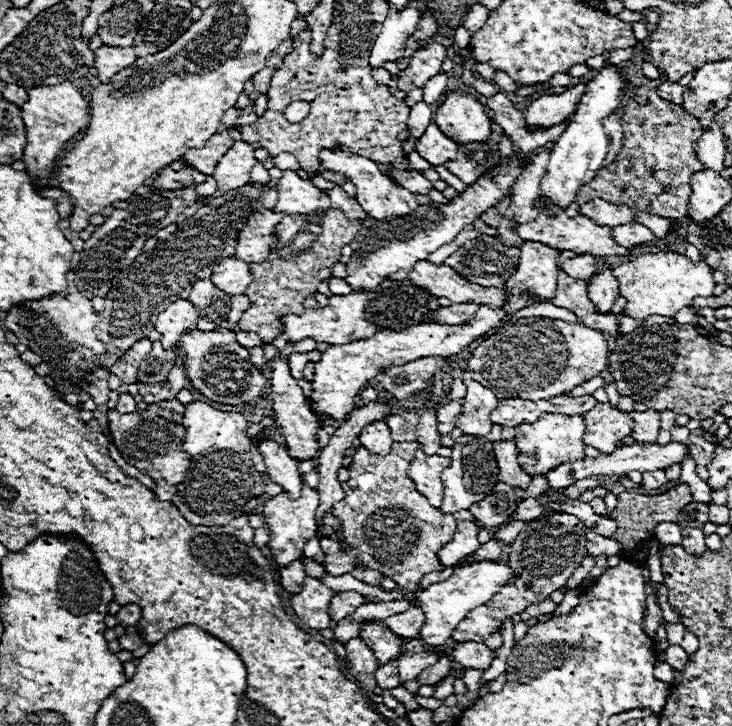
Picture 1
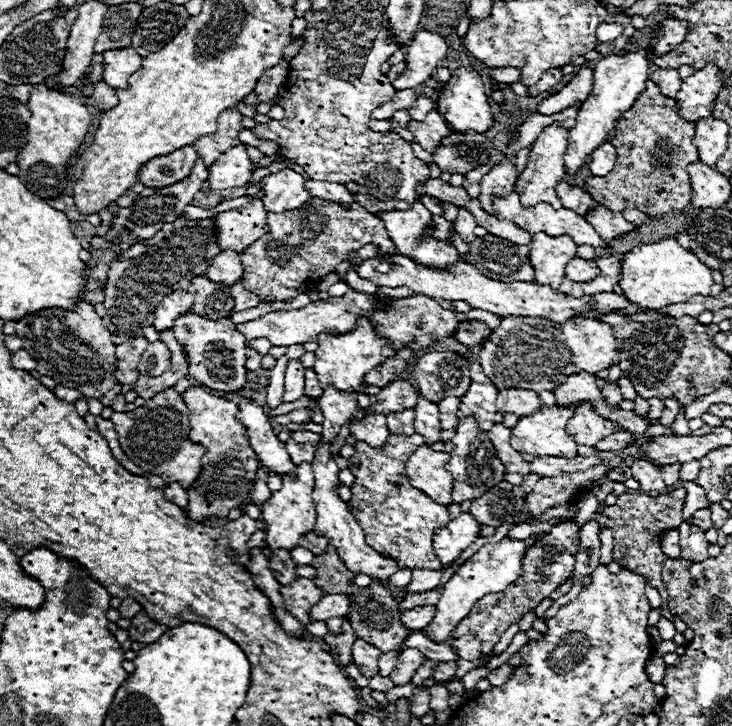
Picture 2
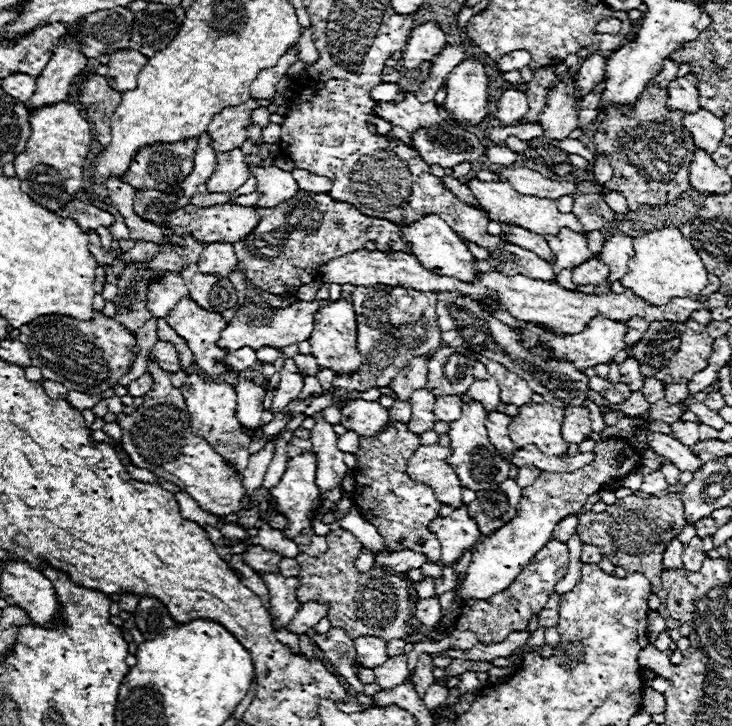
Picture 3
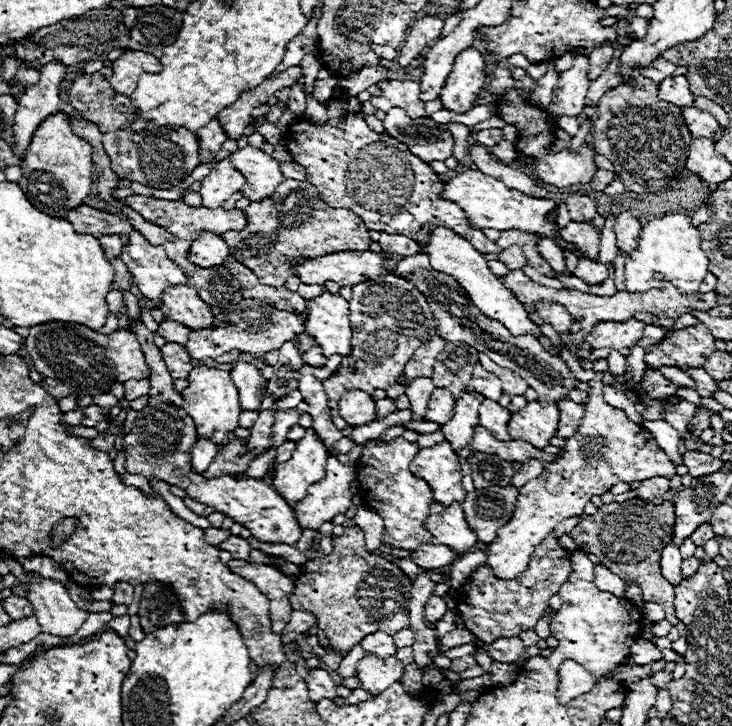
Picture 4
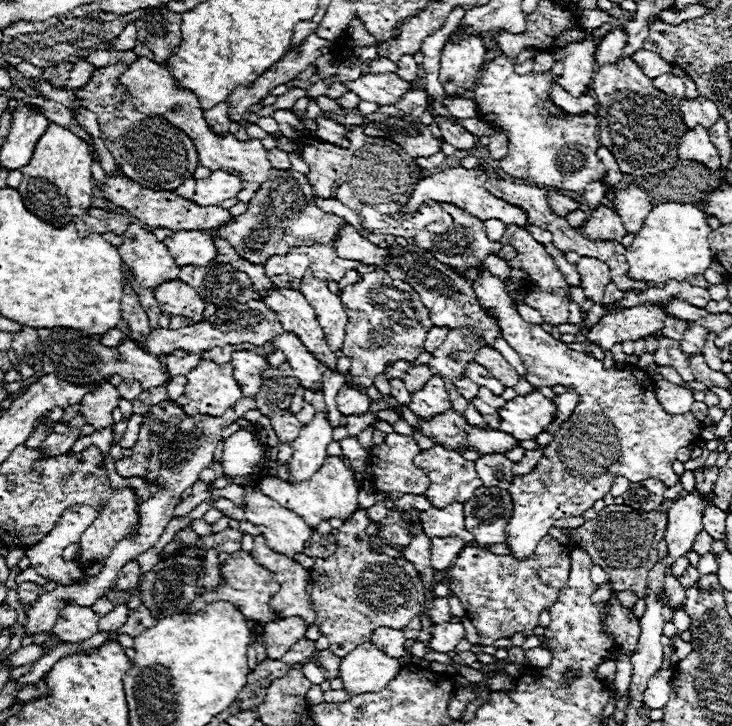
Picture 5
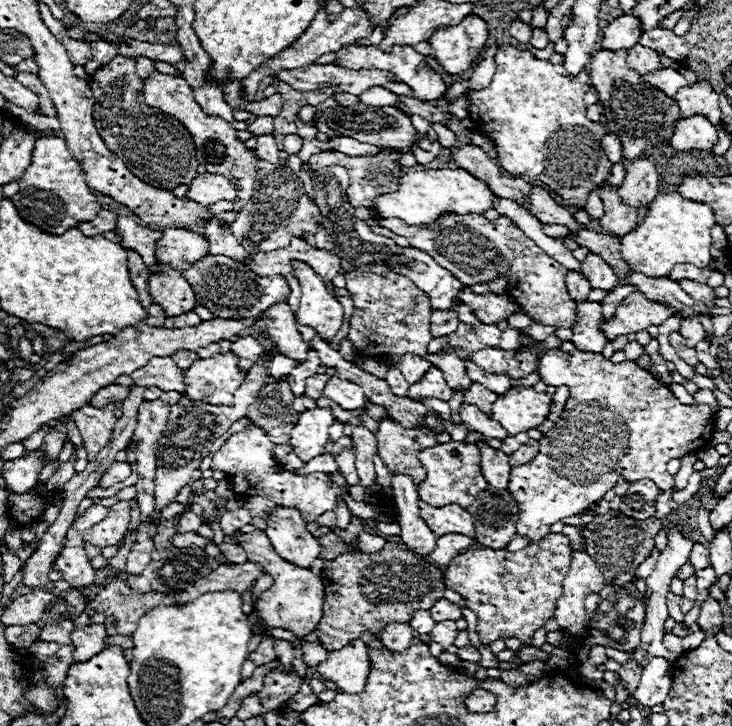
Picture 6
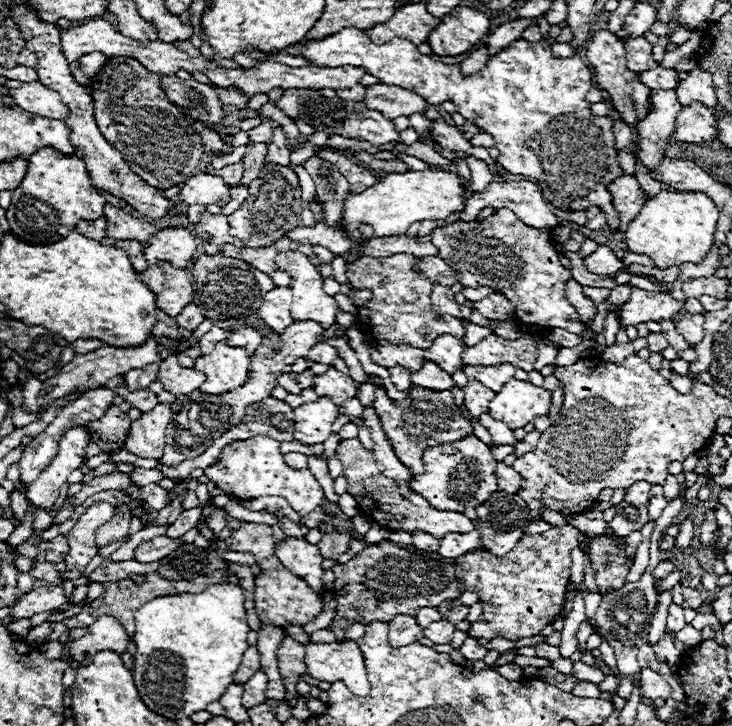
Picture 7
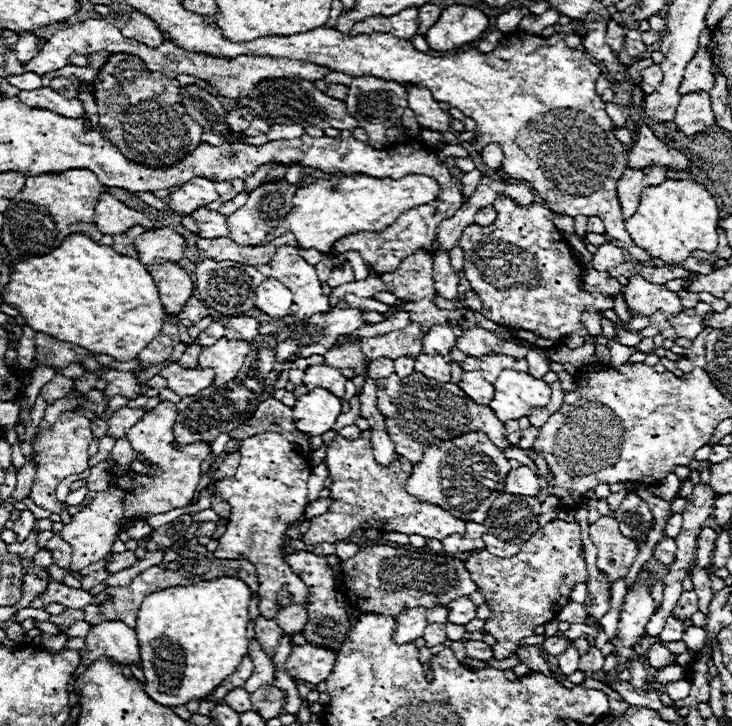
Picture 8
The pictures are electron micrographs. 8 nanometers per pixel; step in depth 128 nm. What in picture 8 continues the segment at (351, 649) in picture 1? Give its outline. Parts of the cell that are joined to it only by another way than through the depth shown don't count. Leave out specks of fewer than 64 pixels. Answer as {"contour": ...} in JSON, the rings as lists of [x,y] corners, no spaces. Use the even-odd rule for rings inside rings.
{"contour":[[[410,608],[408,612],[402,612],[396,618],[396,632],[392,636],[394,644],[410,644],[418,638],[422,638],[424,628],[426,628],[426,618],[424,618],[424,608]]]}

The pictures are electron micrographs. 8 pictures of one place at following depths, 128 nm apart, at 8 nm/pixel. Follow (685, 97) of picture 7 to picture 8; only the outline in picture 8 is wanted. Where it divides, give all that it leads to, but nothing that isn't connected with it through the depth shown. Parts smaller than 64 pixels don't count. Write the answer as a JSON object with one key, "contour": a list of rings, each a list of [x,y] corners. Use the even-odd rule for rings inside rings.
{"contour":[[[700,48],[696,52],[696,56],[692,58],[692,62],[688,64],[678,92],[682,96],[692,94],[692,92],[708,92],[714,86],[714,74],[710,72],[710,68],[712,68],[710,56],[706,50]]]}

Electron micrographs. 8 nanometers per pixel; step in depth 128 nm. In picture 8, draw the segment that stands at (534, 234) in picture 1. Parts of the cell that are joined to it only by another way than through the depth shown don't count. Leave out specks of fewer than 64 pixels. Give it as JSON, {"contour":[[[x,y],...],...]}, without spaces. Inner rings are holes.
{"contour":[[[408,174],[404,178],[372,178],[372,176],[342,176],[342,178],[316,178],[316,182],[308,188],[298,188],[294,196],[294,208],[286,216],[284,224],[276,228],[276,232],[268,234],[268,242],[292,232],[302,248],[316,248],[322,254],[328,254],[332,246],[356,232],[382,232],[390,228],[400,214],[410,208],[424,206],[436,200],[440,192],[440,184],[424,174]],[[338,186],[338,190],[330,190]]]}

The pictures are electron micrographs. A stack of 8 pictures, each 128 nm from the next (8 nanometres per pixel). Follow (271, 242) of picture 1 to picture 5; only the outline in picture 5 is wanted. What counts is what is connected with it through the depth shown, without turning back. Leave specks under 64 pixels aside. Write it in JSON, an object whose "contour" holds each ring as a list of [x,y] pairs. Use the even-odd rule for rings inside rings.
{"contour":[[[108,176],[108,184],[100,188],[106,198],[110,198],[110,202],[114,202],[116,206],[128,210],[132,216],[136,216],[142,224],[152,226],[152,228],[168,228],[172,232],[180,232],[180,230],[212,230],[212,228],[220,228],[224,224],[232,222],[232,216],[228,210],[216,206],[216,208],[204,208],[194,204],[192,200],[184,200],[180,196],[176,196],[174,192],[168,190],[148,190],[140,184],[136,184],[134,180],[126,180],[124,176]]]}

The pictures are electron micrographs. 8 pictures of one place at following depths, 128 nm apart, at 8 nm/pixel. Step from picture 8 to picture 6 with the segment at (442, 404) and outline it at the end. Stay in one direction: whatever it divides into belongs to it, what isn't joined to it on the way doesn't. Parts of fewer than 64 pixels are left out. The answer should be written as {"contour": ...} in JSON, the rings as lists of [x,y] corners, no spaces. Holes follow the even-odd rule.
{"contour":[[[382,420],[378,422],[376,432],[378,456],[390,474],[406,474],[414,480],[414,484],[422,484],[426,480],[426,470],[418,462],[416,452],[430,448],[436,444],[436,434],[424,428],[402,428],[398,422]]]}

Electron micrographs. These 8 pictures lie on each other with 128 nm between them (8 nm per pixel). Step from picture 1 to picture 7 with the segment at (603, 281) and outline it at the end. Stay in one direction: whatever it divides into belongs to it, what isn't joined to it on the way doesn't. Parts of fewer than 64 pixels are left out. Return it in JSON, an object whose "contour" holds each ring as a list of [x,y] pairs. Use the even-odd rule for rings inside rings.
{"contour":[[[658,90],[652,92],[652,112],[638,124],[638,160],[650,170],[656,172],[660,160],[664,158],[666,144],[674,134],[676,116],[680,114],[682,106],[678,104],[674,90]]]}

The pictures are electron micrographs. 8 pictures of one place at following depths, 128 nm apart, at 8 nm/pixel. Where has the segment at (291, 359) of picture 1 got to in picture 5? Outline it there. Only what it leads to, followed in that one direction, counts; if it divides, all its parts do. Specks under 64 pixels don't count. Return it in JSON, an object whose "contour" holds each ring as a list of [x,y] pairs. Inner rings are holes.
{"contour":[[[256,424],[238,430],[224,442],[224,454],[222,454],[224,474],[230,478],[254,474],[262,460],[262,452],[264,448],[256,440]]]}

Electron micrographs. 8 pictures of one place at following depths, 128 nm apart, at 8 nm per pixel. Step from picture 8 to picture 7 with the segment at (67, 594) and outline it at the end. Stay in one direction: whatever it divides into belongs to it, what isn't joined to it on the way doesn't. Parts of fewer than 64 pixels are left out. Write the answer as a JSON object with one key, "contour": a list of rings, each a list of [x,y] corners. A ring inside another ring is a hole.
{"contour":[[[40,586],[34,588],[28,594],[22,594],[16,604],[12,606],[12,616],[10,620],[20,620],[20,618],[32,618],[38,612],[48,612],[52,608],[58,608],[68,602],[68,596],[60,586]]]}

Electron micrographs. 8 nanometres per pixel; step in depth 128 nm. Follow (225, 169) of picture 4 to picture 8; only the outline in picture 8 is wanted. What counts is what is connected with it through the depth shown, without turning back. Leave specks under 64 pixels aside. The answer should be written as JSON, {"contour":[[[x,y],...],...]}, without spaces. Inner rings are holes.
{"contour":[[[192,178],[182,184],[174,194],[170,194],[170,208],[180,214],[190,214],[198,206],[206,206],[218,200],[220,194],[214,188],[214,182],[208,178]]]}

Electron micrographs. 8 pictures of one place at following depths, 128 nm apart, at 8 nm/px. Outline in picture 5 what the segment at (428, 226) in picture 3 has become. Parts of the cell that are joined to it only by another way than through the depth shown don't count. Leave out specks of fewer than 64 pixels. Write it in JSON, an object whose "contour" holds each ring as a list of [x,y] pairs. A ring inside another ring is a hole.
{"contour":[[[470,268],[462,276],[472,282],[478,302],[494,312],[504,340],[522,356],[528,372],[526,380],[536,388],[562,384],[580,394],[574,416],[562,424],[560,432],[554,432],[554,440],[544,448],[538,466],[526,476],[514,476],[508,488],[514,506],[512,520],[506,524],[506,544],[516,560],[524,560],[534,552],[542,536],[554,526],[554,520],[582,516],[596,500],[604,498],[616,476],[624,476],[630,482],[658,478],[666,486],[678,482],[678,474],[672,470],[676,452],[696,442],[702,430],[690,412],[666,414],[656,400],[656,386],[646,372],[632,366],[606,370],[590,354],[570,350],[542,326],[522,320],[502,280],[488,270]]]}

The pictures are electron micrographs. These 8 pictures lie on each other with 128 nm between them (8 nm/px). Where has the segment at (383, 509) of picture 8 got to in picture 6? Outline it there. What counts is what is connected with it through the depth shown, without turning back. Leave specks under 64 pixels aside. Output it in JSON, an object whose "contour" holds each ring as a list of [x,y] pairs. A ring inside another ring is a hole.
{"contour":[[[354,448],[344,450],[340,456],[336,456],[336,462],[338,462],[340,472],[348,480],[348,484],[358,484],[358,474],[356,474],[356,466],[354,466]],[[420,502],[420,516],[438,538],[444,534],[464,534],[474,538],[472,516],[458,504],[434,508],[426,502]]]}

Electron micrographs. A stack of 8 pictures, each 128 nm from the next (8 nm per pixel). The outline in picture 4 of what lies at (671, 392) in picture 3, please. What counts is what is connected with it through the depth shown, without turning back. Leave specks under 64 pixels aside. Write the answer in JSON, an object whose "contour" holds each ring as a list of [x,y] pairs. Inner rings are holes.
{"contour":[[[661,366],[660,372],[664,374],[664,378],[672,380],[672,384],[674,384],[676,388],[696,388],[696,382],[692,380],[692,376],[690,376],[688,372],[669,366]]]}

